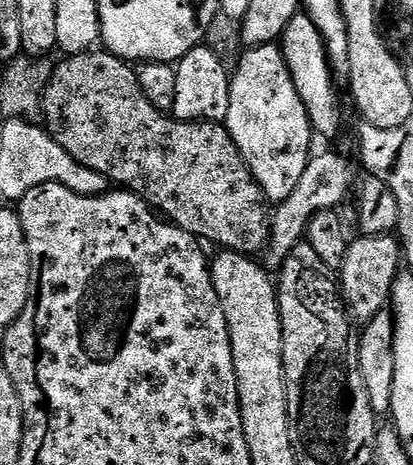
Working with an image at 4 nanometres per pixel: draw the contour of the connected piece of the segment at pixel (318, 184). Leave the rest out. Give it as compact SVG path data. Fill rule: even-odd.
M324 151L321 155L313 154L308 160L298 185L294 185L294 193L286 197L286 201L275 204L270 215L268 229L268 246L262 252L262 263L265 268L278 269L286 261L286 257L305 238L308 223L322 209L339 208L339 203L349 195L352 187L352 167L340 155L332 151Z

